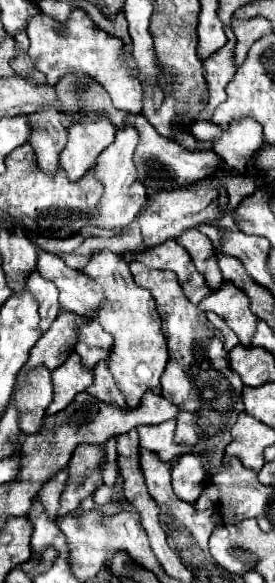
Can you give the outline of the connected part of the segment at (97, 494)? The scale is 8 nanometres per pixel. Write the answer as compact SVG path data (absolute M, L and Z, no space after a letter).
M100 485L100 487L94 491L92 499L94 499L94 505L96 505L96 507L102 507L102 505L110 503L110 499L112 499L112 487Z

